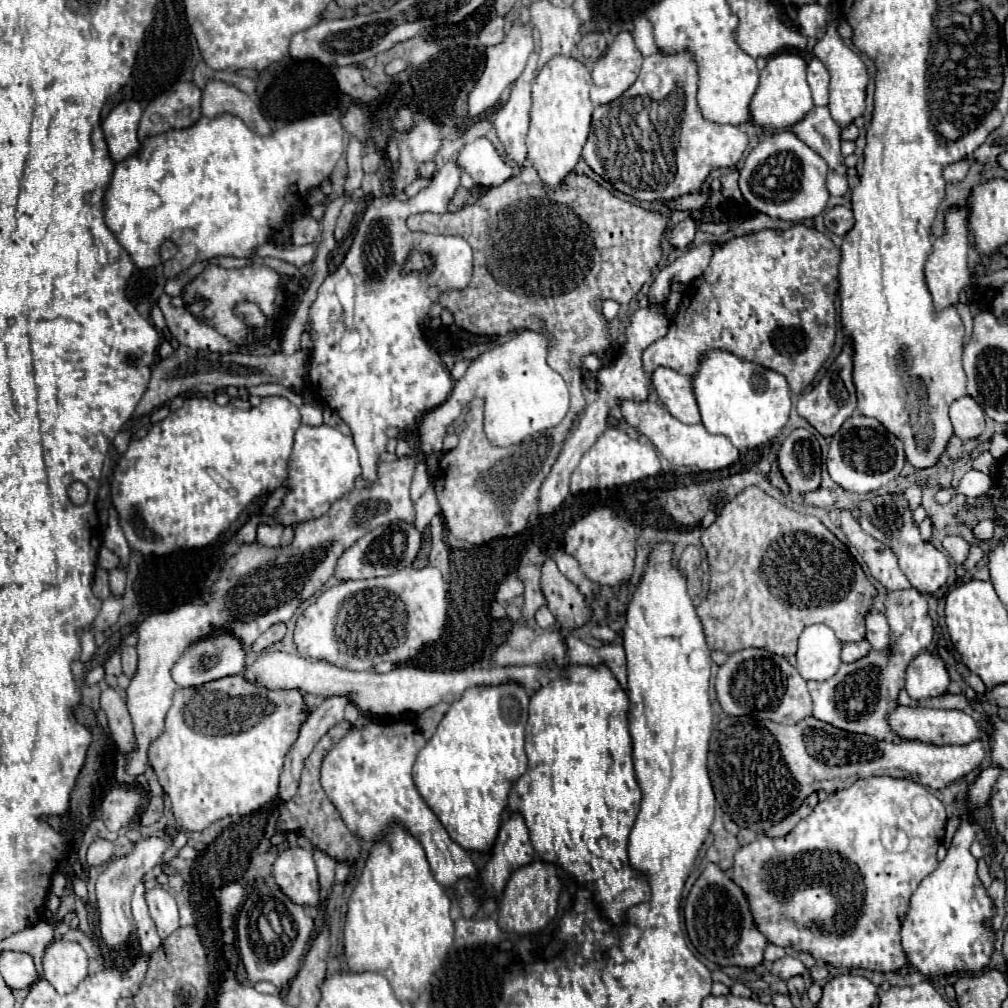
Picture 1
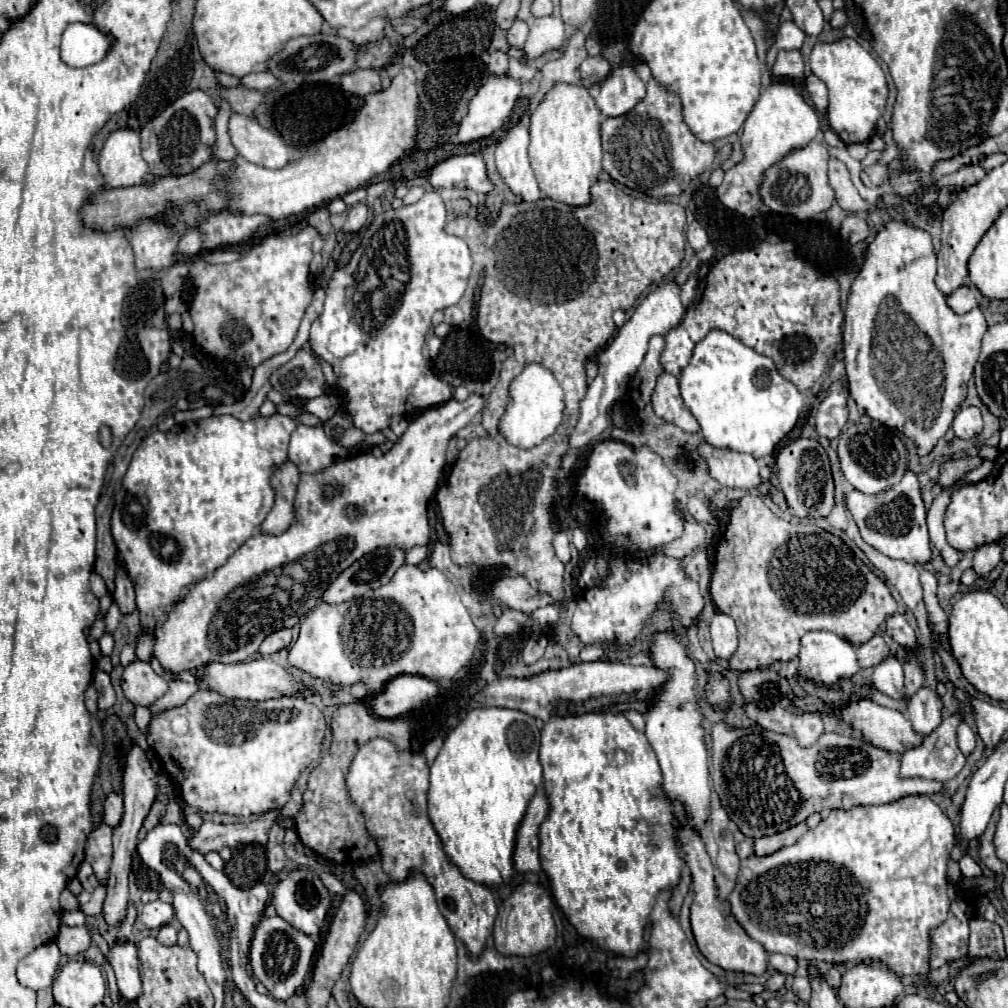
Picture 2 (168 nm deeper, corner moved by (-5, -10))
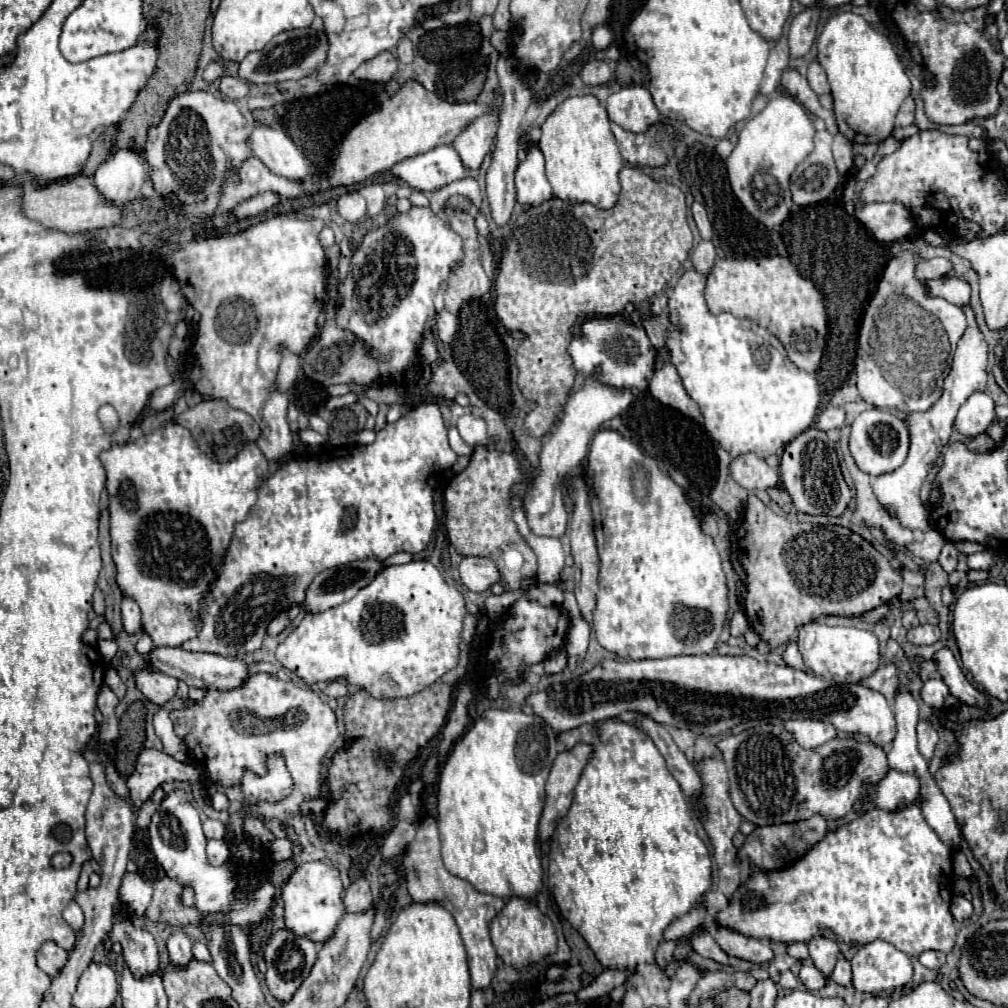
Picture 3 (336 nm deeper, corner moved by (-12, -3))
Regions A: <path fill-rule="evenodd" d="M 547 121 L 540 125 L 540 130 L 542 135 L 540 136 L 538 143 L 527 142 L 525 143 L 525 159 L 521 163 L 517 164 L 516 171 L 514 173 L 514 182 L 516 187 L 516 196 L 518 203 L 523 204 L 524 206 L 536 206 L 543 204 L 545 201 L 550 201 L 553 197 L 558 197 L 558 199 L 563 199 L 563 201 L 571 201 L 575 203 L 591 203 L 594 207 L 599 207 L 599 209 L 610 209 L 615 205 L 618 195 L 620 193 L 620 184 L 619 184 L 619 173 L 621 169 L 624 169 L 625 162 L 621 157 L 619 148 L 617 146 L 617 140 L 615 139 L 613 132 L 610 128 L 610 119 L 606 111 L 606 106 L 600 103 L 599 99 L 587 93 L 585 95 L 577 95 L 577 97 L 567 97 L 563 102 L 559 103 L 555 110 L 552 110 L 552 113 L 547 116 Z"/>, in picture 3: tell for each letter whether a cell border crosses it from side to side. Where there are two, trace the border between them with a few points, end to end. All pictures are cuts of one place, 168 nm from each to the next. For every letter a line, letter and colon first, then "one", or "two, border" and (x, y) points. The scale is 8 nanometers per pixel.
A: two, border (536, 143), (542, 153), (545, 176), (554, 196)

